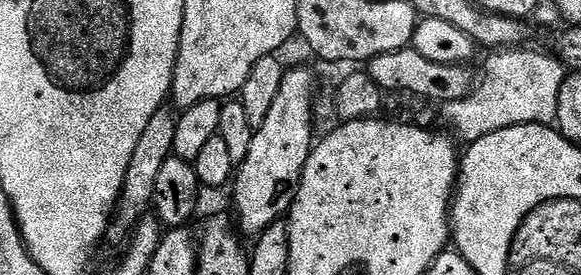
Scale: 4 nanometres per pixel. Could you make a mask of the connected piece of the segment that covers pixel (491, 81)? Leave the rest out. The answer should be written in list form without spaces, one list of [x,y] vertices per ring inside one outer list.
[[[512,47],[492,52],[483,65],[483,82],[480,85],[478,82],[461,99],[442,106],[443,121],[460,142],[470,143],[509,127],[556,124],[557,99],[561,95],[565,66],[550,52],[527,48]]]

